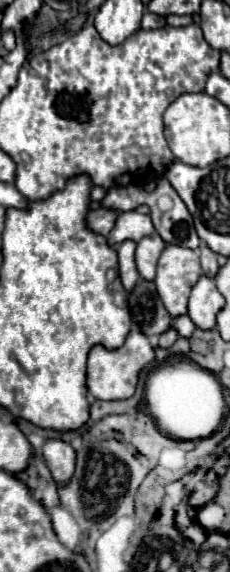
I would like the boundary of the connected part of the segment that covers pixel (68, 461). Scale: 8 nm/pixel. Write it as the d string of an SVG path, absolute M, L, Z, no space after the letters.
M46 440L42 446L42 456L48 462L52 478L58 482L68 482L74 474L76 454L74 448L64 440Z

